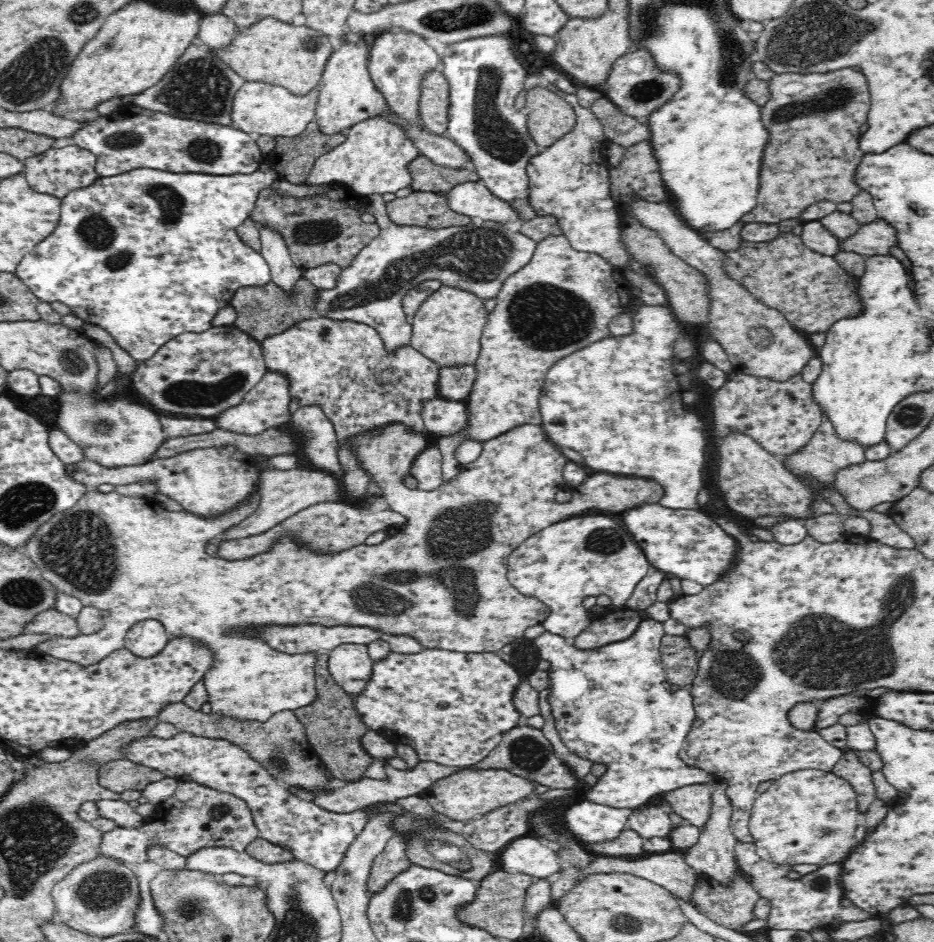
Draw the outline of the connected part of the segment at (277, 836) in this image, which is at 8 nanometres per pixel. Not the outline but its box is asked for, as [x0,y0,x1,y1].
[122,732,368,873]

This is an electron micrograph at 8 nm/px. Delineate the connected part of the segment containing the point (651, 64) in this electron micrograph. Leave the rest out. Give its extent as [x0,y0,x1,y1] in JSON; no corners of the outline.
[602,48,681,119]

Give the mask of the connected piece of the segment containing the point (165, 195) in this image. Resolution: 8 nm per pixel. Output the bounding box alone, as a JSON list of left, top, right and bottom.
[14,162,279,362]

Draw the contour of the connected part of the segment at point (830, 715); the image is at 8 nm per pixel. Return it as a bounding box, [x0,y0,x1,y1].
[814,695,872,731]

